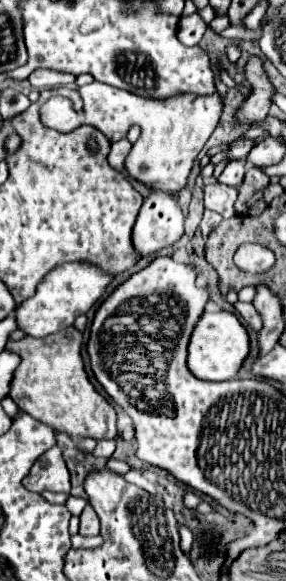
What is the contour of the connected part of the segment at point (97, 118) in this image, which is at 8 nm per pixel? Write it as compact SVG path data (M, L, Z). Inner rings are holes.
M98 81L84 85L78 91L84 101L84 109L80 113L82 123L96 127L110 141L124 139L132 125L142 127L142 135L132 145L124 167L132 179L144 183L146 187L152 187L152 195L148 195L142 203L132 231L132 245L138 251L138 259L150 257L166 247L172 247L184 235L184 215L172 193L186 187L194 159L198 157L198 153L202 151L202 147L218 125L222 113L220 95L182 95L166 101L154 101Z

